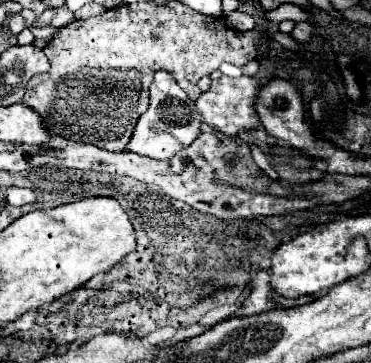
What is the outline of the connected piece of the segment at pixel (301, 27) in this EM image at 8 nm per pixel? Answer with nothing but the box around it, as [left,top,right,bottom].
[291,22,314,43]

